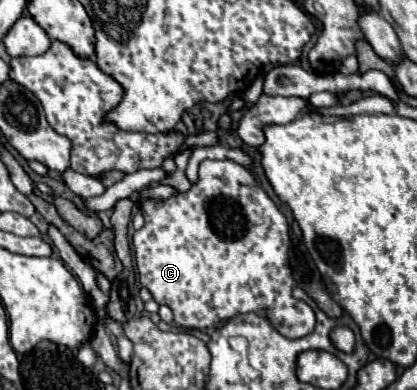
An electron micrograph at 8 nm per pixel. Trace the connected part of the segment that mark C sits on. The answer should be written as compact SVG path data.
M206 159L198 167L198 181L186 193L176 193L160 201L148 197L140 203L140 211L144 215L144 227L132 237L140 283L152 293L154 301L174 311L176 325L210 329L240 313L266 309L272 325L284 337L298 339L314 331L314 311L292 297L294 279L288 265L288 223L244 165L230 159Z

